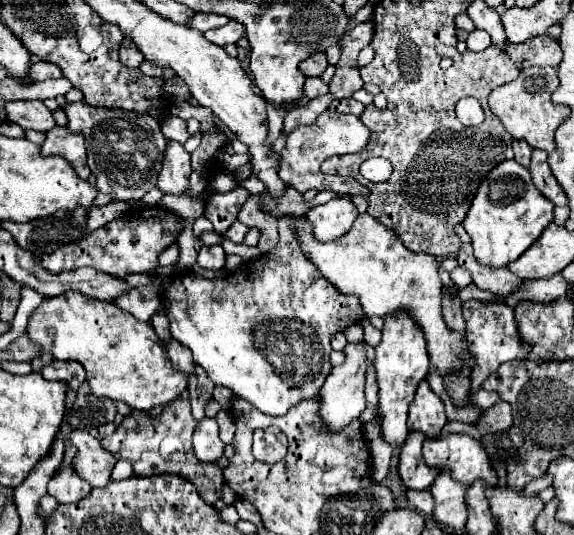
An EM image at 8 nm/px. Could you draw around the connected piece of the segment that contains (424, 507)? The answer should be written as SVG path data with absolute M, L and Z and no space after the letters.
M408 489L406 493L410 505L418 511L418 513L424 513L424 515L430 515L432 509L434 509L434 503L432 503L432 495L428 493L428 489L424 491L414 491L414 489Z

